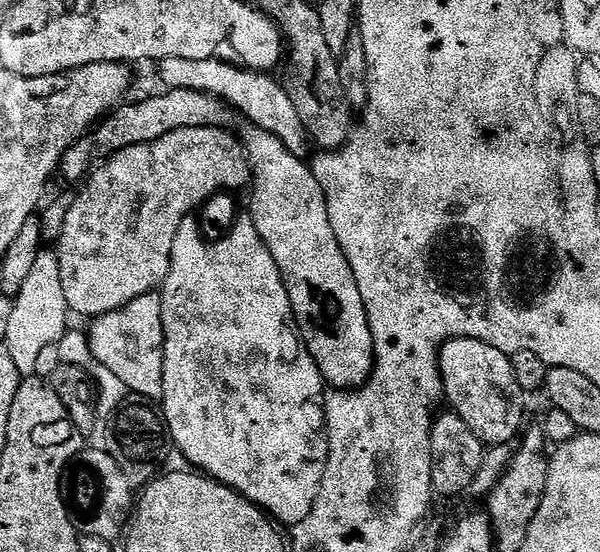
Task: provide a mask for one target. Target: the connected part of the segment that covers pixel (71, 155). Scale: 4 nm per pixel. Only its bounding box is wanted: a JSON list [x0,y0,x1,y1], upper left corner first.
[58,89,234,184]

